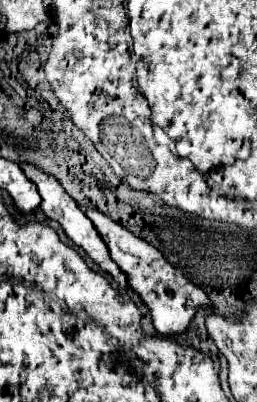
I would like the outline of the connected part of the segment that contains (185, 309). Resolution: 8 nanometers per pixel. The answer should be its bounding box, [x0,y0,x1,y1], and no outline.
[84,209,212,337]

